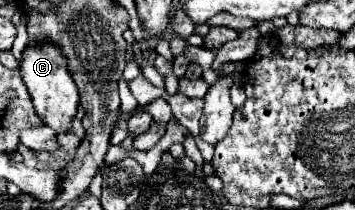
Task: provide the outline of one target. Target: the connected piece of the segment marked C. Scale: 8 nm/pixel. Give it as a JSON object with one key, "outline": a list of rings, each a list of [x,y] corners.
{"outline":[[[40,42],[40,44],[28,44],[22,52],[20,62],[20,74],[28,88],[28,94],[34,102],[34,108],[40,116],[40,120],[46,126],[52,126],[56,132],[64,132],[70,128],[70,122],[76,114],[76,108],[80,104],[80,96],[76,90],[76,84],[68,72],[66,56],[52,44],[52,42]]]}

